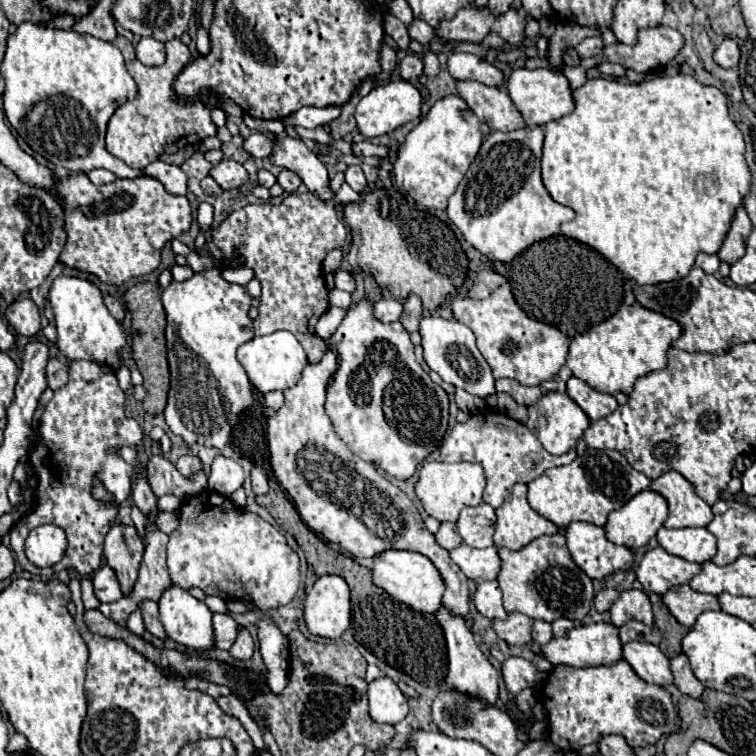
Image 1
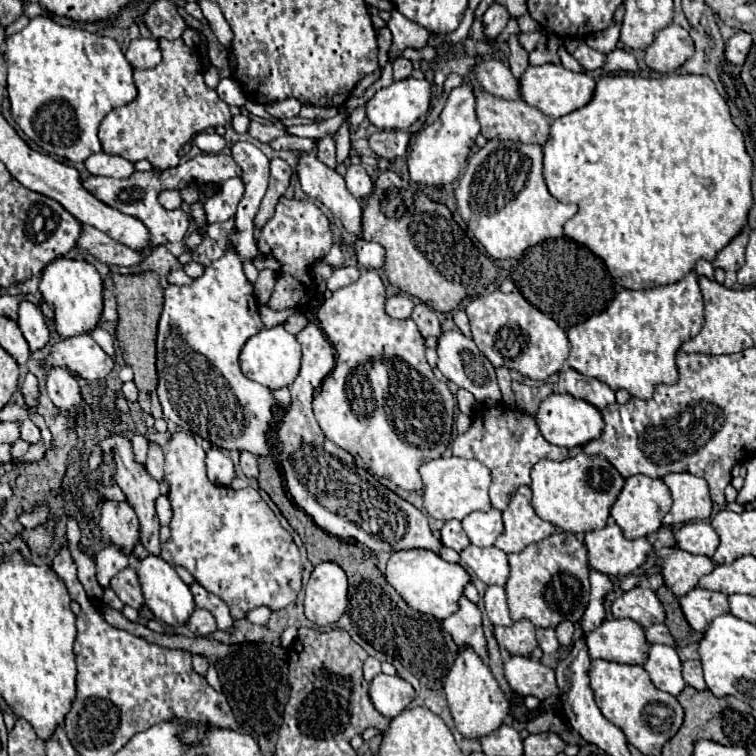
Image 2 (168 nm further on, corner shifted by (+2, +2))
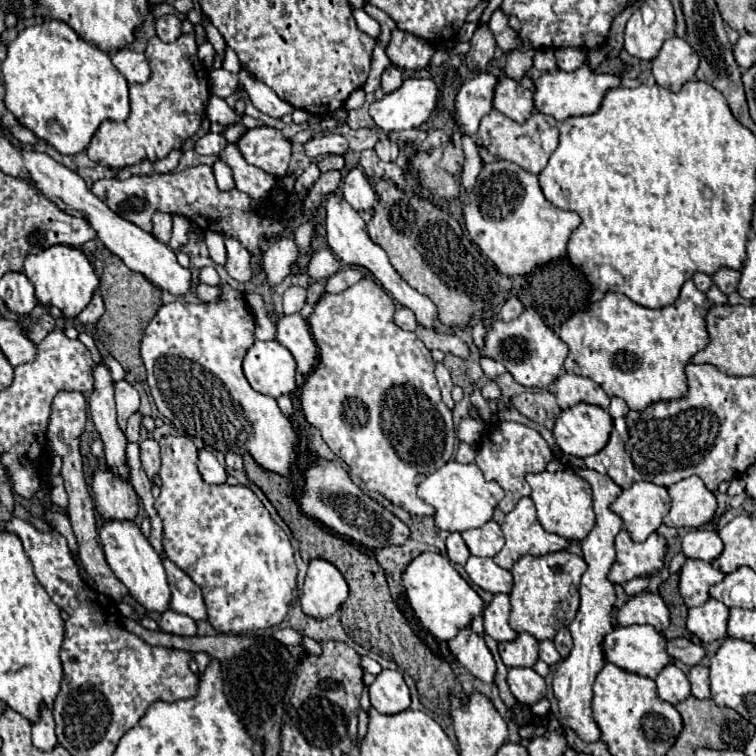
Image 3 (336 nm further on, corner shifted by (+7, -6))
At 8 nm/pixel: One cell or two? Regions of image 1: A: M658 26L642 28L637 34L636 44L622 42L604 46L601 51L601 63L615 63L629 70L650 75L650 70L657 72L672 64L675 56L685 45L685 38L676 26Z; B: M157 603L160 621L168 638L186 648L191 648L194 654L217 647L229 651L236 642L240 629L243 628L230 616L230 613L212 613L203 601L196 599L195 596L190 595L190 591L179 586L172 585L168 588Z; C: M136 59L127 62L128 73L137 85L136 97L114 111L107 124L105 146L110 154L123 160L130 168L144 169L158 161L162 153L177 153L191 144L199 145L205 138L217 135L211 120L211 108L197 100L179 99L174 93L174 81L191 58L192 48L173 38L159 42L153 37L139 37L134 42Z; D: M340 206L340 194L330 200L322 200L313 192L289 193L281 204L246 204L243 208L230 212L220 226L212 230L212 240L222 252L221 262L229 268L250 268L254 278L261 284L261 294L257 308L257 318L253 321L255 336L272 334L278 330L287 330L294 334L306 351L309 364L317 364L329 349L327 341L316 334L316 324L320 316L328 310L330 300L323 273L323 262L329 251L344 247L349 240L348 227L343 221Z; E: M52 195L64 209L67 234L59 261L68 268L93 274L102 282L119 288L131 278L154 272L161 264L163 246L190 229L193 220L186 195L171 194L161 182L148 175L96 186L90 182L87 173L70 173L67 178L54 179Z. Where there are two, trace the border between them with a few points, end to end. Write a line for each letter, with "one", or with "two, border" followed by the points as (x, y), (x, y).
A: one
B: two, border (213, 613), (211, 619), (216, 647)
C: two, border (165, 43), (164, 61), (159, 65), (146, 65), (139, 59), (136, 59)
D: one
E: one

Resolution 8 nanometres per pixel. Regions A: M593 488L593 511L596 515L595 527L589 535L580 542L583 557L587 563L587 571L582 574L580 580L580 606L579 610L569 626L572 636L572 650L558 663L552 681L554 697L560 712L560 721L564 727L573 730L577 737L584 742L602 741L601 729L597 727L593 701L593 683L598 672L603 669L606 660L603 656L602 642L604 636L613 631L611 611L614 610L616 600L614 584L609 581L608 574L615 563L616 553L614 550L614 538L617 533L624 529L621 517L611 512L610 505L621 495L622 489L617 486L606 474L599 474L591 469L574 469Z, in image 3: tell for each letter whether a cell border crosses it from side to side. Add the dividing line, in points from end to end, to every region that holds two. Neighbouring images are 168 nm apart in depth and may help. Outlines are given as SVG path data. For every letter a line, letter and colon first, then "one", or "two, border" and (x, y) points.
A: one

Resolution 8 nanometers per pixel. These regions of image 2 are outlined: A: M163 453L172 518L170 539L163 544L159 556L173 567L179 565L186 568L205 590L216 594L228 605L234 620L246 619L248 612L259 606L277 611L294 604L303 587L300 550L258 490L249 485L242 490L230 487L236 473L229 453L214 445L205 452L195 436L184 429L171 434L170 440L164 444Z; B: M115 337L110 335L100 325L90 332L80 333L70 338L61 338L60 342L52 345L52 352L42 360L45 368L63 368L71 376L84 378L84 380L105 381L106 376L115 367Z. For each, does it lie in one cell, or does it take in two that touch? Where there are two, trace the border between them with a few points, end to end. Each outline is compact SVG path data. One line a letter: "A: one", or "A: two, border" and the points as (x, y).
A: two, border (205, 452), (206, 476), (213, 483), (229, 487)
B: two, border (86, 333), (100, 346), (113, 357)

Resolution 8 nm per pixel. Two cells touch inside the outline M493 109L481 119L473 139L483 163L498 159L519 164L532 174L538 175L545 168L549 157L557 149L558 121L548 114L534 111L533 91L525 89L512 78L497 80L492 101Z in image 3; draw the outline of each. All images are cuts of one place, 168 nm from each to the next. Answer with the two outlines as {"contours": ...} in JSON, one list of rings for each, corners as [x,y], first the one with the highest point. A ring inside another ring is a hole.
{"contours":[[[[512,78],[497,80],[492,101],[493,109],[521,123],[534,113],[533,91],[525,89]]],[[[495,109],[483,116],[479,129],[473,137],[483,163],[498,159],[519,164],[532,174],[538,175],[545,168],[549,157],[557,149],[559,139],[558,121],[548,114],[534,111],[527,120],[518,123]]]]}

